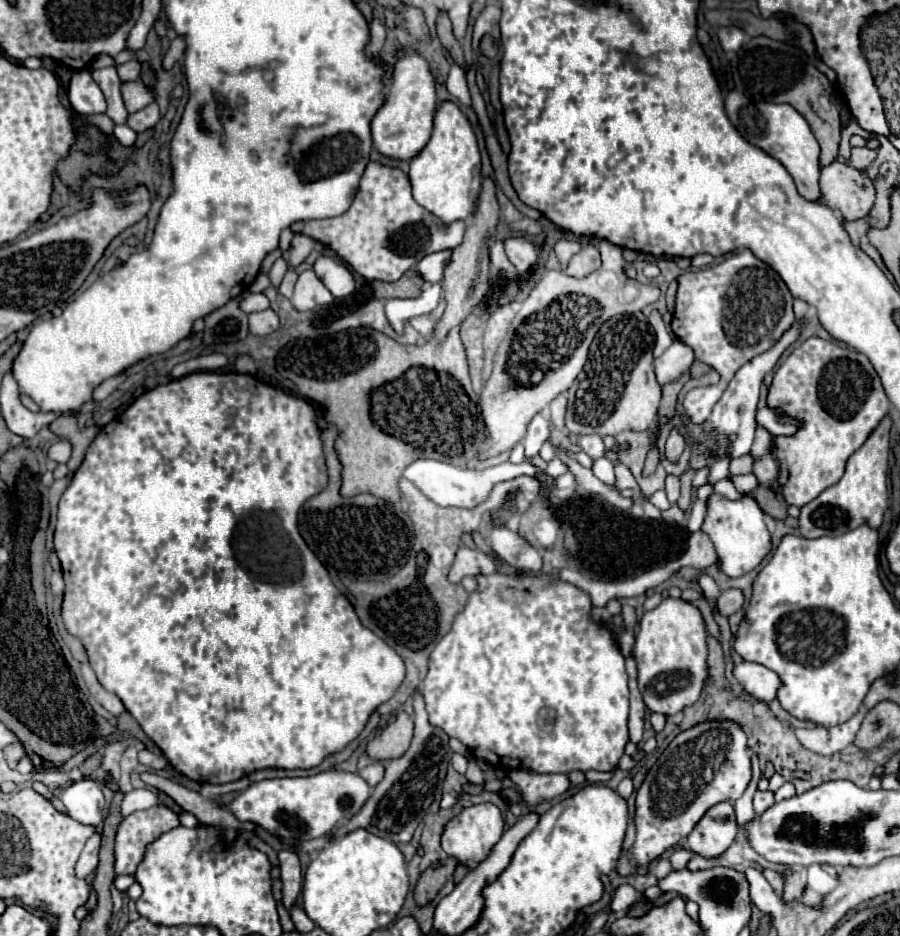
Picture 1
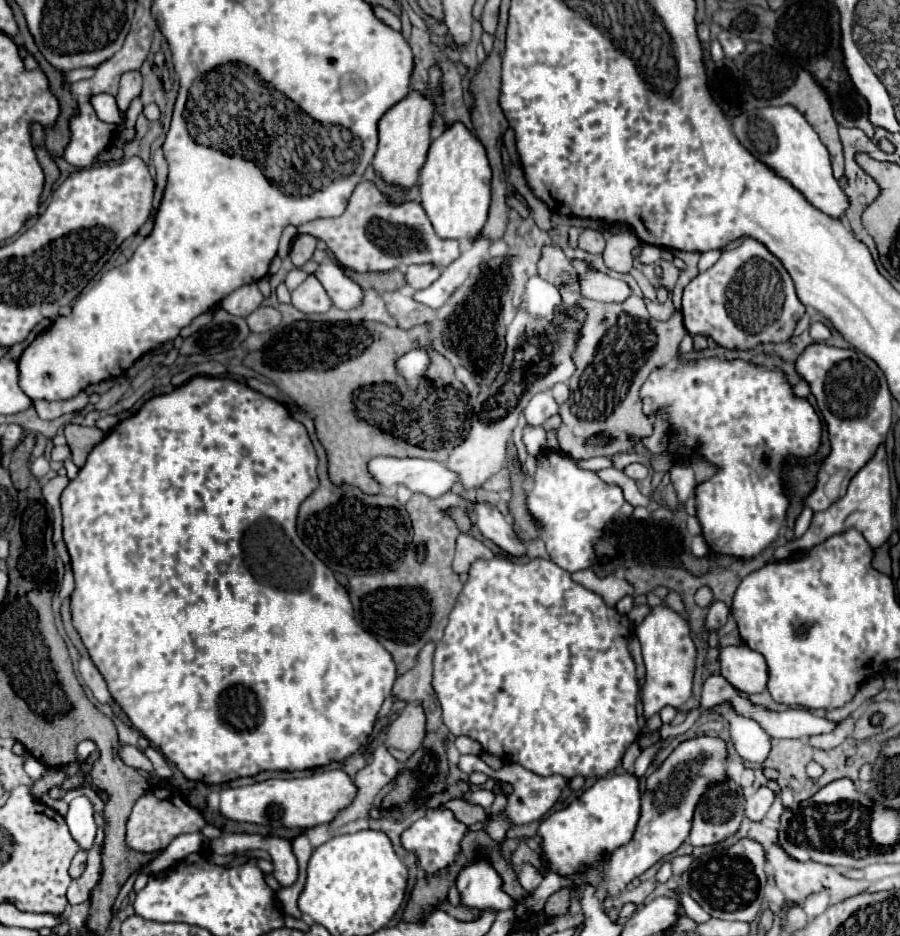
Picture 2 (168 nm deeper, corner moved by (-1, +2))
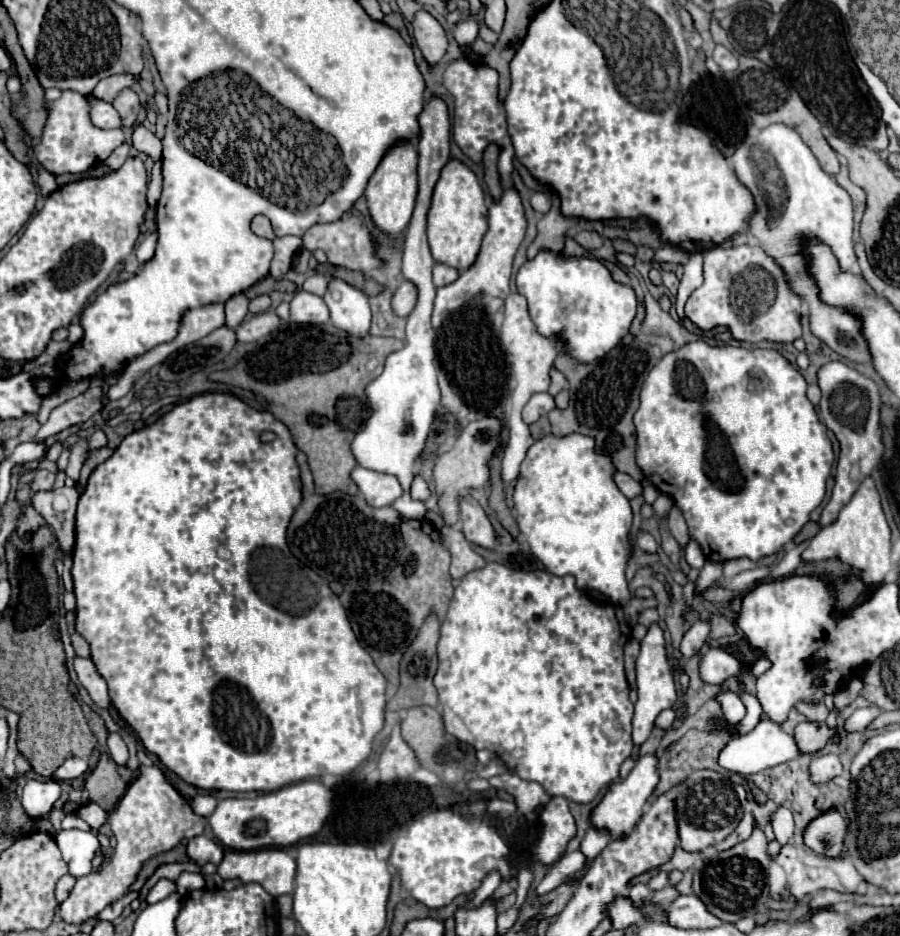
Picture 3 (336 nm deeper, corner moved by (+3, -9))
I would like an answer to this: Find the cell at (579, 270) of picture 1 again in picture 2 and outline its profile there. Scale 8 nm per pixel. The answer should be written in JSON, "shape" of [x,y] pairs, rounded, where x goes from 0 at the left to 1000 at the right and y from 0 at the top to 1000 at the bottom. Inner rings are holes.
{"shape":[[[647,246],[642,259],[644,259],[644,265],[649,269],[656,269],[656,271],[669,271],[671,261],[673,261],[667,246]]]}

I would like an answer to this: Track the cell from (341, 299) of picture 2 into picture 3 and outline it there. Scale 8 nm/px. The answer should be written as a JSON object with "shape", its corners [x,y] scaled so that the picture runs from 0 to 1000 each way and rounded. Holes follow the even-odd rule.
{"shape":[[[369,298],[360,315],[360,322],[367,330],[367,343],[371,349],[389,356],[391,360],[407,360],[411,351],[411,326],[409,317],[387,304],[384,300]]]}

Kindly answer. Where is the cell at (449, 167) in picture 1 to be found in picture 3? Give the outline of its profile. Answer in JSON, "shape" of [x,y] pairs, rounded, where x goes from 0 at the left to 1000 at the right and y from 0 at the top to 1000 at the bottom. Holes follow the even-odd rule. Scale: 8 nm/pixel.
{"shape":[[[502,170],[484,196],[480,221],[476,225],[476,262],[484,281],[500,283],[509,290],[518,290],[533,268],[538,249],[542,247],[542,221],[533,193],[513,174]]]}

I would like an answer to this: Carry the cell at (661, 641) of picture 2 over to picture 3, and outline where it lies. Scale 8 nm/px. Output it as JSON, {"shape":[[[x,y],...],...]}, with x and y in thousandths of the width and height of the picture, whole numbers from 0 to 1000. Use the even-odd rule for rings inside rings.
{"shape":[[[731,668],[720,670],[720,678],[713,683],[713,693],[707,704],[707,734],[709,734],[709,749],[704,753],[704,768],[702,768],[702,792],[704,796],[713,796],[727,777],[727,768],[740,755],[747,755],[751,749],[751,732],[749,732],[749,717],[740,704],[740,685],[738,676]]]}

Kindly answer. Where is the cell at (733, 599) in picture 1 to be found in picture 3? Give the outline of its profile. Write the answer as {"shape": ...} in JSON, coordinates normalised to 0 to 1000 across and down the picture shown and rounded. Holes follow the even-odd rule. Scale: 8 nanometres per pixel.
{"shape":[[[773,663],[758,681],[756,685],[756,698],[760,704],[767,704],[769,700],[778,698],[784,681],[789,678],[789,668],[787,666],[780,666],[780,663]]]}

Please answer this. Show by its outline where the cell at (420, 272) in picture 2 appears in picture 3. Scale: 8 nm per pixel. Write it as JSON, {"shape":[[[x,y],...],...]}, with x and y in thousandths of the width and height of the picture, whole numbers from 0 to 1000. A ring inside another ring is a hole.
{"shape":[[[447,300],[436,317],[436,330],[442,339],[451,339],[456,337],[456,332],[460,330],[460,324],[462,324],[462,317],[464,317],[464,311],[460,311],[460,304],[458,302],[451,302]]]}

